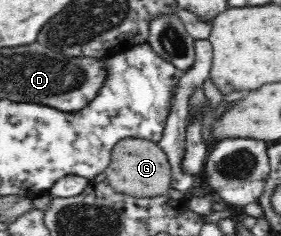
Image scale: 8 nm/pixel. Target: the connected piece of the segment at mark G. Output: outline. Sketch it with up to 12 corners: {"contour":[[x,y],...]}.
{"contour":[[124,138],[104,170],[118,194],[166,195],[171,166],[150,140]]}

